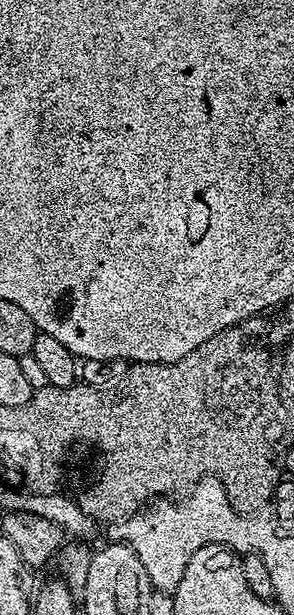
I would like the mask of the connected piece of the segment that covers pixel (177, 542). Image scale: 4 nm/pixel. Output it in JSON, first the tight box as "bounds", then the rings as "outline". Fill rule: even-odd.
{"bounds":[110,479,251,593],"outline":[[[218,479],[199,480],[190,488],[191,495],[184,494],[180,503],[160,497],[137,515],[130,515],[120,523],[110,524],[110,538],[125,544],[137,553],[145,573],[149,573],[152,588],[159,593],[173,593],[185,577],[185,567],[193,561],[193,553],[202,547],[222,545],[236,553],[248,550],[247,534],[251,531],[250,518],[238,515],[229,505],[229,497]]]}

